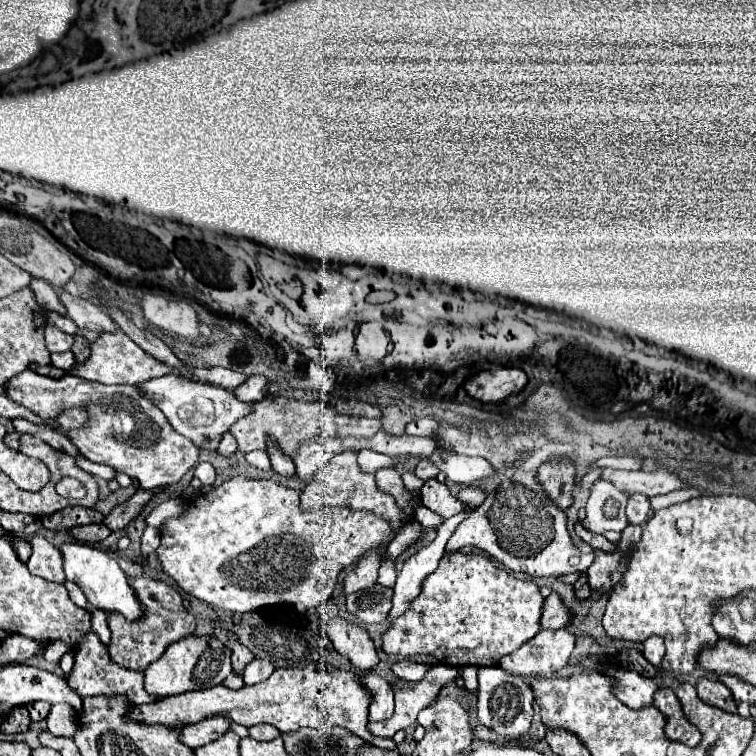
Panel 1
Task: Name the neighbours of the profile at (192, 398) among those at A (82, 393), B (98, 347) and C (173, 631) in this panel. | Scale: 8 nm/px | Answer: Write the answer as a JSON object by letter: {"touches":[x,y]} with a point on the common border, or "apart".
{"A":{"touches":[165,417]},"B":{"touches":[156,376]},"C":"apart"}

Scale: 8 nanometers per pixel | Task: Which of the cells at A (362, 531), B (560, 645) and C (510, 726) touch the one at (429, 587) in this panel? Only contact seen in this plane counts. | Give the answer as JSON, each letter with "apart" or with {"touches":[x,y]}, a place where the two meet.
{"A":"apart","B":{"touches":[518,648]},"C":{"touches":[488,666]}}

